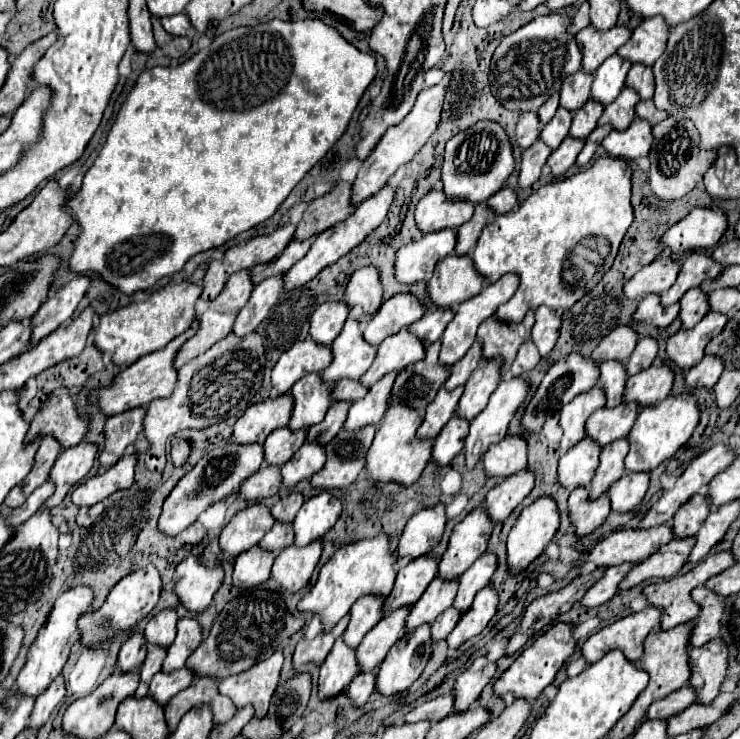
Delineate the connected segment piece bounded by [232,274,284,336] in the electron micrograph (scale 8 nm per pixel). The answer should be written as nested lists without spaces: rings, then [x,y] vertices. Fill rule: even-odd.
[[[276,274],[262,280],[254,288],[248,306],[244,306],[244,310],[238,314],[232,332],[236,332],[236,336],[244,336],[256,330],[256,326],[268,316],[270,308],[278,302],[282,292],[284,292],[284,274]]]

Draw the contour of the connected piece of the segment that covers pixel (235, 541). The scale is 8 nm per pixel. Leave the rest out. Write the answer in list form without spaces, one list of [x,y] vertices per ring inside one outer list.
[[[252,504],[238,512],[220,534],[220,550],[226,560],[234,560],[244,550],[258,546],[264,534],[274,526],[270,510],[262,504]]]

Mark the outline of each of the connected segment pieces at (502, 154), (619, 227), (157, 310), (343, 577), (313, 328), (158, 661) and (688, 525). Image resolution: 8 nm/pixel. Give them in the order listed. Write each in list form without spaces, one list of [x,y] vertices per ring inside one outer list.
[[[478,122],[476,126],[452,136],[446,142],[442,182],[446,200],[462,200],[472,204],[486,204],[514,172],[514,156],[510,140],[502,126],[496,122]]]
[[[610,156],[598,158],[584,172],[542,186],[516,210],[498,216],[482,230],[474,252],[470,252],[476,272],[484,276],[488,284],[508,272],[520,276],[518,292],[496,310],[496,318],[516,324],[522,322],[528,310],[536,310],[538,306],[548,306],[554,312],[572,308],[600,278],[592,278],[583,288],[564,290],[564,286],[560,286],[560,270],[564,270],[568,250],[576,250],[584,238],[596,238],[596,266],[610,270],[632,220],[630,168],[626,160]]]
[[[180,282],[174,286],[168,286],[164,290],[152,292],[148,300],[134,302],[124,308],[108,310],[100,316],[98,326],[94,326],[94,346],[100,352],[112,354],[112,362],[116,366],[130,366],[138,358],[162,350],[172,342],[176,336],[180,336],[188,326],[192,324],[192,318],[196,318],[196,300],[200,298],[202,288],[192,282]]]
[[[376,536],[366,538],[348,546],[342,546],[320,570],[316,584],[304,594],[304,598],[298,602],[298,610],[306,614],[316,614],[322,620],[322,630],[332,630],[340,618],[344,618],[350,610],[350,606],[366,594],[386,598],[394,586],[396,570],[394,570],[396,556],[388,552],[388,538]]]
[[[326,302],[318,306],[310,318],[310,338],[320,346],[330,346],[342,332],[348,318],[348,306],[344,302]]]
[[[150,648],[148,650],[148,656],[140,668],[140,686],[134,694],[134,698],[144,698],[148,696],[148,686],[150,686],[150,680],[156,672],[160,672],[162,668],[162,662],[166,658],[166,650],[164,648]]]
[[[694,494],[674,516],[672,520],[672,528],[676,538],[686,538],[686,536],[694,536],[700,526],[704,524],[704,520],[708,518],[708,514],[712,512],[710,506],[710,498],[708,494]]]

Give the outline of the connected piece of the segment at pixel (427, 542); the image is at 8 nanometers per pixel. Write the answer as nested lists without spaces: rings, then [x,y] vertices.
[[[436,504],[434,508],[424,508],[420,512],[416,512],[398,542],[398,556],[412,556],[412,558],[420,558],[424,554],[428,554],[442,538],[444,534],[444,526],[446,526],[446,514],[444,514],[444,506]]]

